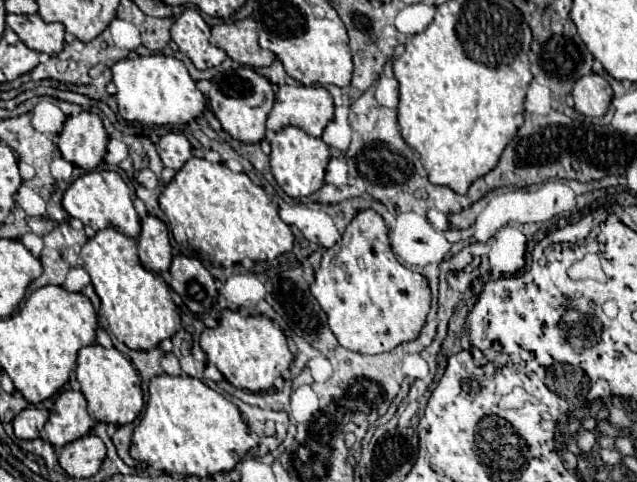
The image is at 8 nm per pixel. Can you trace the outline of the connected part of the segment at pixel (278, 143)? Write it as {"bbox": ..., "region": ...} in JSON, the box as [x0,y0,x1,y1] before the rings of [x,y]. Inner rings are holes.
{"bbox":[270,126,330,198],"region":[[[286,126],[274,134],[274,138],[270,140],[270,146],[272,146],[272,154],[270,154],[272,174],[278,186],[290,198],[304,198],[322,188],[326,166],[330,160],[330,148],[320,138],[312,138],[296,126]]]}

